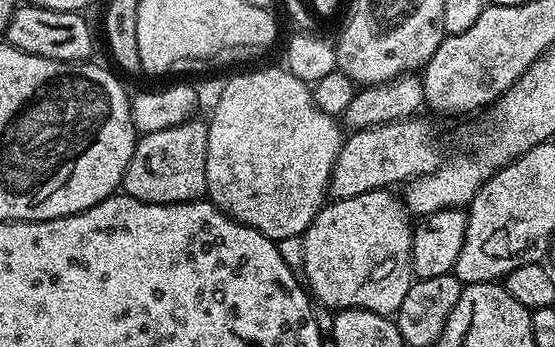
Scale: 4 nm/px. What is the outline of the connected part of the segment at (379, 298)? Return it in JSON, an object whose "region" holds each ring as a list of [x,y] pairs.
{"region":[[[389,189],[364,192],[360,196],[348,196],[327,201],[318,211],[306,233],[301,235],[304,244],[304,264],[301,273],[305,285],[315,299],[330,309],[367,310],[387,316],[397,315],[404,296],[412,281],[412,222],[408,217],[406,203]]]}

